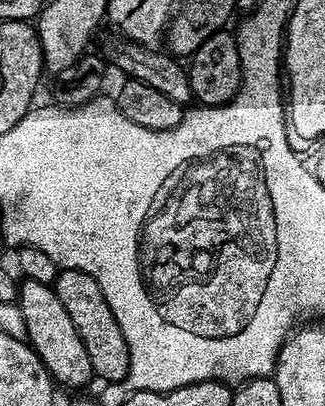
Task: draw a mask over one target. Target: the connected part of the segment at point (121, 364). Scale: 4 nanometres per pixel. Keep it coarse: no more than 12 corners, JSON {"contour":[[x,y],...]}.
{"contour":[[92,275],[52,281],[95,378],[125,382],[128,339]]}

